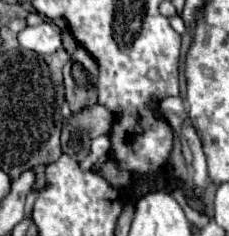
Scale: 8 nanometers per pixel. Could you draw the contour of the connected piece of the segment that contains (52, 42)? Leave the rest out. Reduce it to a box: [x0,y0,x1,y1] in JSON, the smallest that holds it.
[17,23,61,55]

